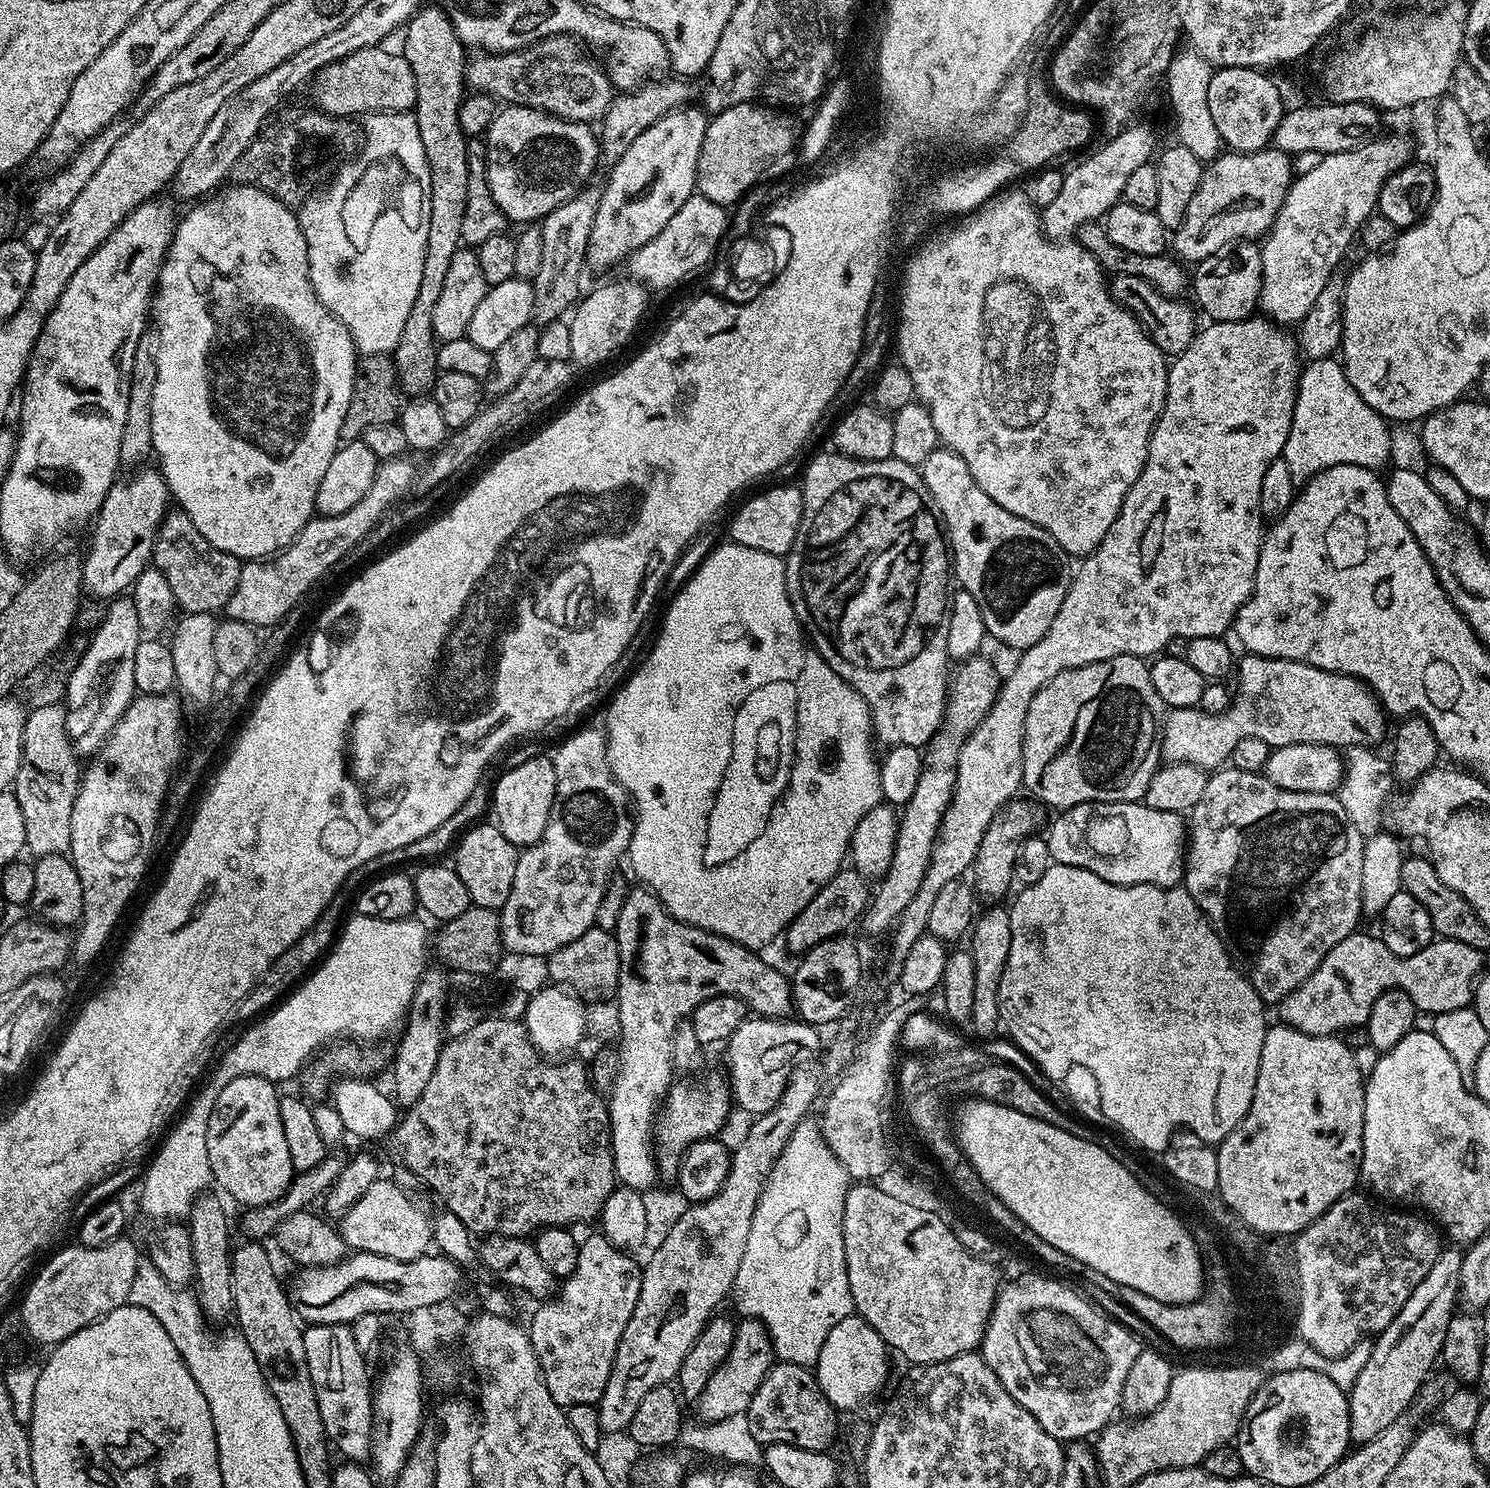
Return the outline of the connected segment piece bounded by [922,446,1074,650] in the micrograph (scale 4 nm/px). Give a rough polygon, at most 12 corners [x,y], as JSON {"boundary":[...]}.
{"boundary":[[937,446],[922,487],[989,637],[1034,646],[1068,553]]}

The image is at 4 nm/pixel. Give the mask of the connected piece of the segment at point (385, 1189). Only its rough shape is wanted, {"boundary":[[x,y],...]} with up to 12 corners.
{"boundary":[[392,1178],[339,1217],[349,1249],[413,1260],[433,1217]]}

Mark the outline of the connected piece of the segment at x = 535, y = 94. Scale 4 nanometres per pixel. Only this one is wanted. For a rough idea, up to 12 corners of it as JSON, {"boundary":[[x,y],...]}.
{"boundary":[[575,36],[473,55],[469,89],[592,126],[605,65]]}

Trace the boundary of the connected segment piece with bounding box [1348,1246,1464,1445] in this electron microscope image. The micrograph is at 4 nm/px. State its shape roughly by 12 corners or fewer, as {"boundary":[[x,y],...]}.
{"boundary":[[1463,1251],[1439,1258],[1373,1341],[1348,1392],[1351,1438],[1372,1441],[1443,1353]]}

